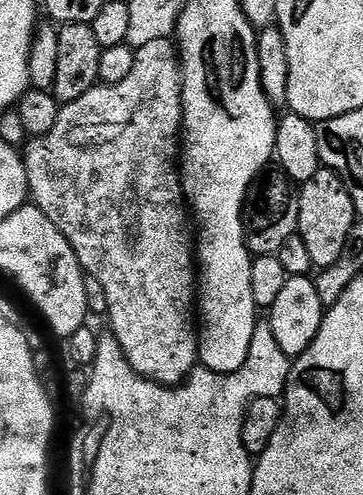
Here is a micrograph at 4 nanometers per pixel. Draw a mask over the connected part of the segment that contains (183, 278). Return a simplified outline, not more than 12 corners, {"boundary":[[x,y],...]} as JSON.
{"boundary":[[178,53],[27,142],[31,204],[68,240],[128,368],[198,357],[178,196]]}

